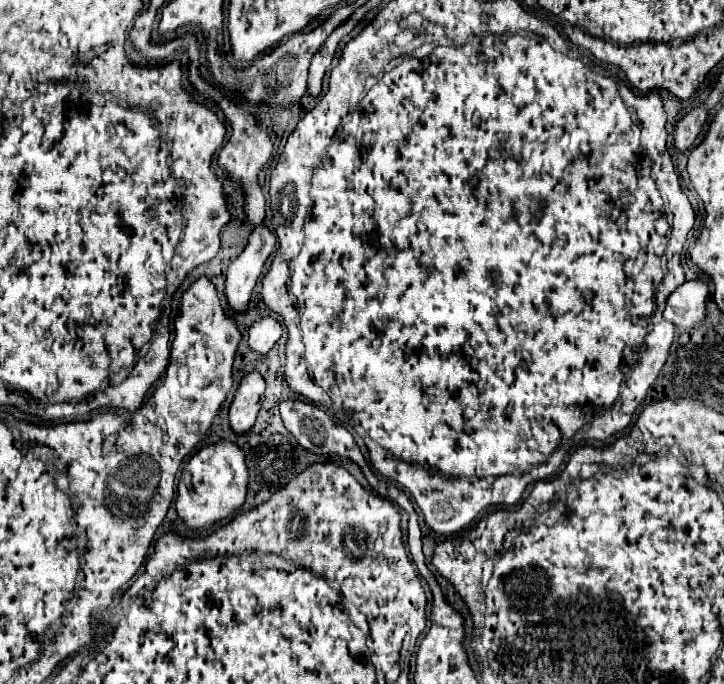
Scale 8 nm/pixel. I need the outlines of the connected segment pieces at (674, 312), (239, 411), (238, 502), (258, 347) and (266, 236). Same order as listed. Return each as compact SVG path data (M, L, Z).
M702 279L682 283L670 297L664 309L664 319L680 329L692 331L704 323L708 285Z
M252 371L242 377L234 401L230 405L230 427L236 435L244 435L254 427L264 399L264 389L266 385L258 371Z
M218 441L206 445L184 465L174 505L176 513L180 521L192 531L210 529L212 525L220 523L242 507L246 499L246 483L248 473L244 463L244 451L236 443Z
M260 317L248 331L248 345L252 351L266 355L280 339L282 327L274 317Z
M262 223L260 227L256 227L252 231L246 249L228 267L224 295L226 295L228 309L232 313L248 311L250 293L252 293L258 277L262 275L264 263L270 257L270 253L274 251L274 245L276 245L274 235Z

